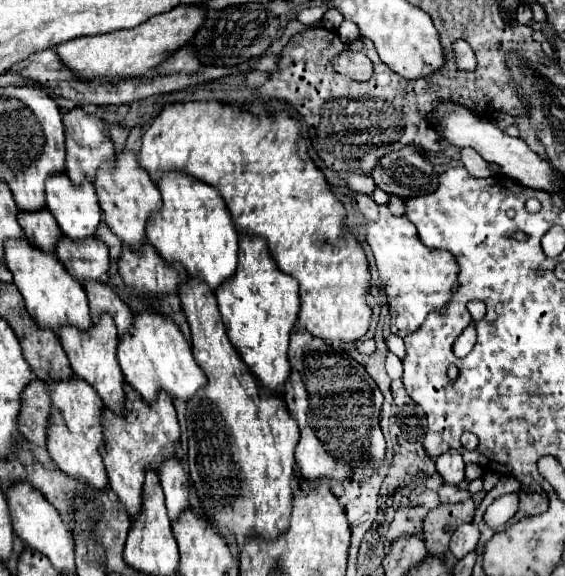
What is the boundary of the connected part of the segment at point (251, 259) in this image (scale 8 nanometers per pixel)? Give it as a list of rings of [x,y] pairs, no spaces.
[[[239,235],[239,263],[237,273],[217,289],[219,311],[227,327],[227,335],[249,365],[255,377],[271,391],[279,393],[289,377],[289,333],[295,327],[299,313],[299,287],[297,279],[283,273],[269,253],[267,241],[257,235]]]

